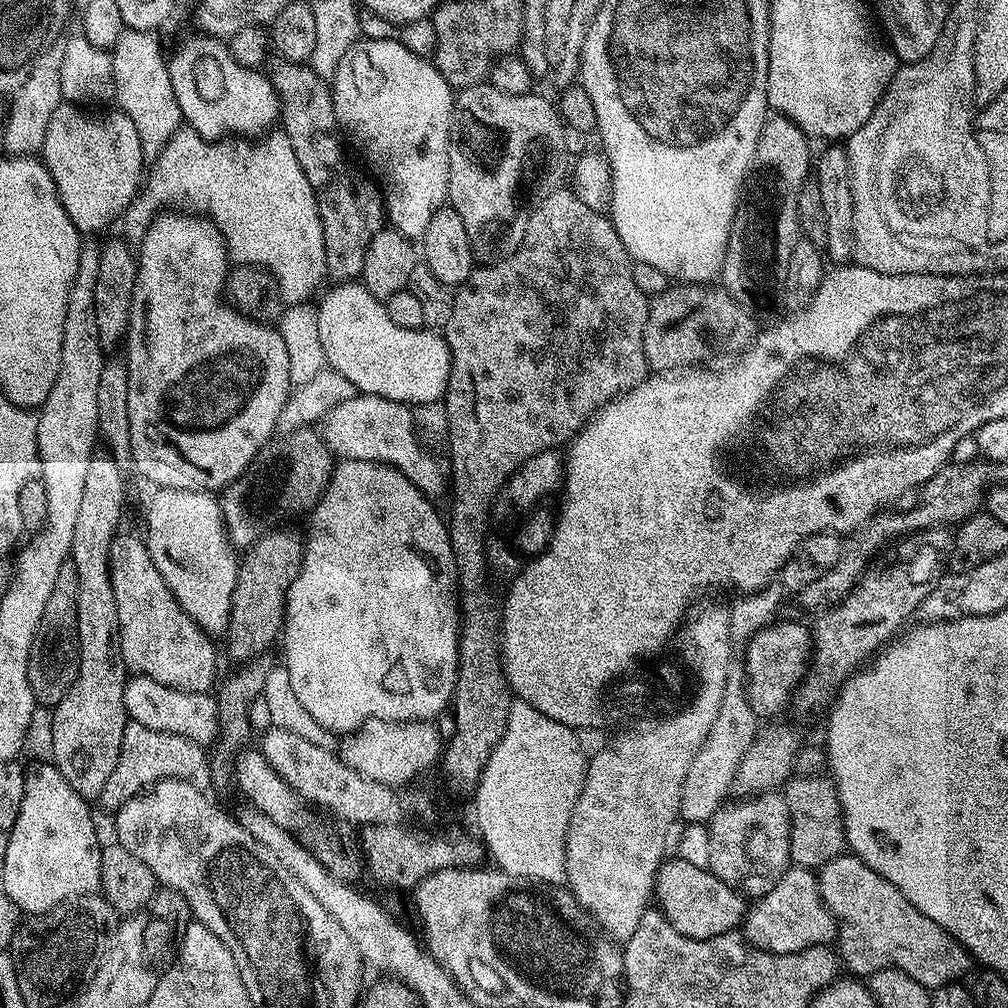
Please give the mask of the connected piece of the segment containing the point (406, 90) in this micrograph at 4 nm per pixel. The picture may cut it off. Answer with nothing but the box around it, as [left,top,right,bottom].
[330,38,454,237]

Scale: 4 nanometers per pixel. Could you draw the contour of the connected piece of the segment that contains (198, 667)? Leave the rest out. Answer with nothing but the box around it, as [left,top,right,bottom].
[108,534,217,693]

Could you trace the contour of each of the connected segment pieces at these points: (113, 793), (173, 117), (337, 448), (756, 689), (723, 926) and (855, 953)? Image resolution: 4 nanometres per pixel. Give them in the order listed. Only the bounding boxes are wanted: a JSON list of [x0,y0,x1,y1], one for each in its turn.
[[98,722,206,810],[110,28,182,162],[322,395,445,498],[742,620,812,718],[654,858,746,940],[818,854,974,990]]

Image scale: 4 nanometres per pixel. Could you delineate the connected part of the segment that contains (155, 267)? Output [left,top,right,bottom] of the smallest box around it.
[126,210,294,494]

